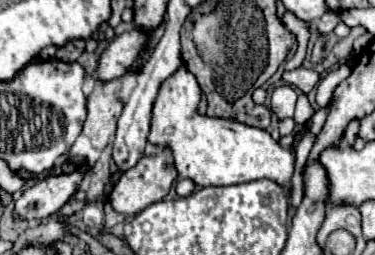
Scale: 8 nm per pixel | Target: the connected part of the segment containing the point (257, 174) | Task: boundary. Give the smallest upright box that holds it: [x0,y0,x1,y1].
[148,65,296,193]

